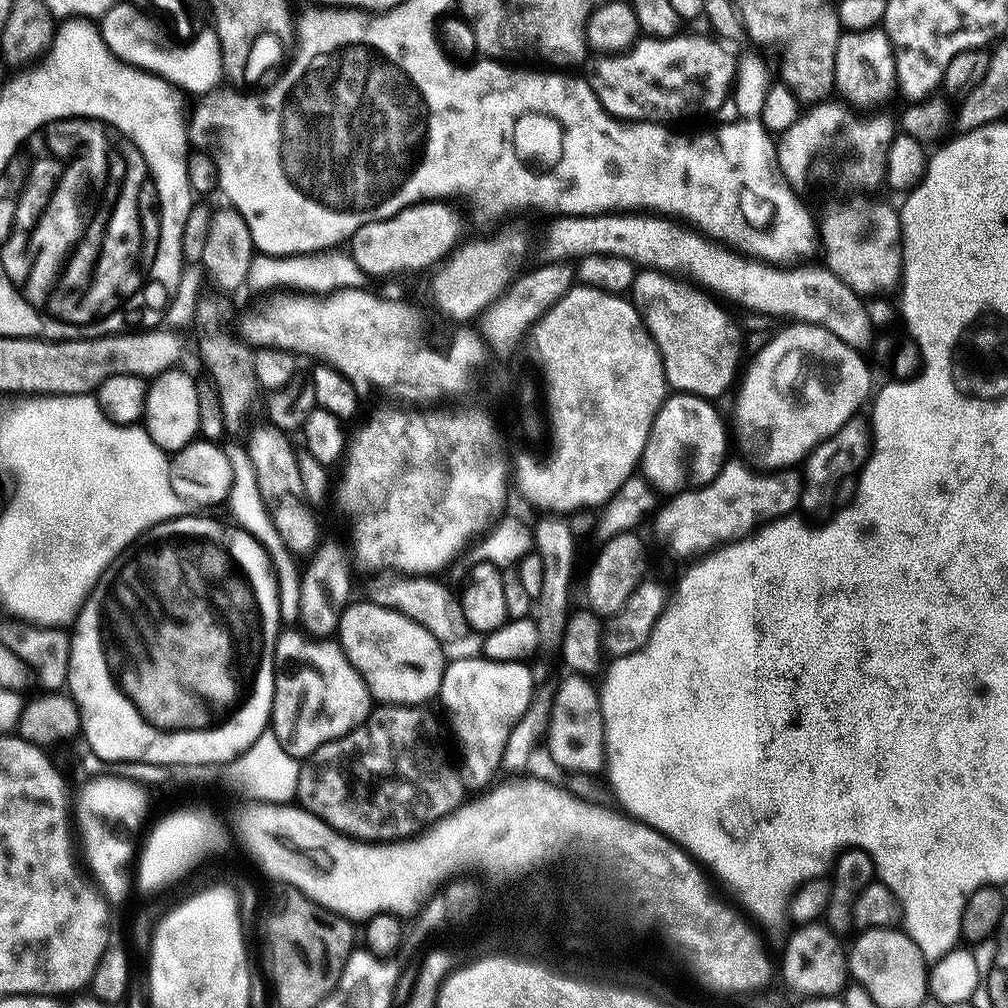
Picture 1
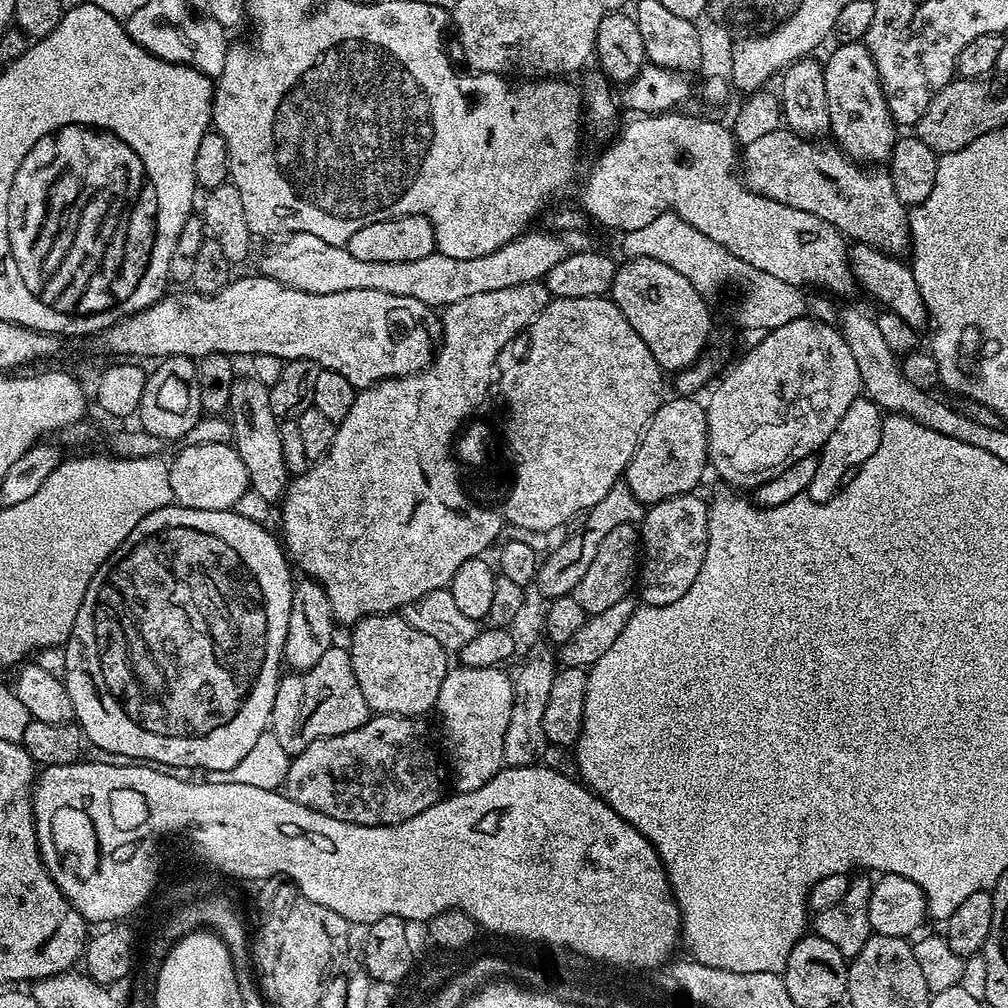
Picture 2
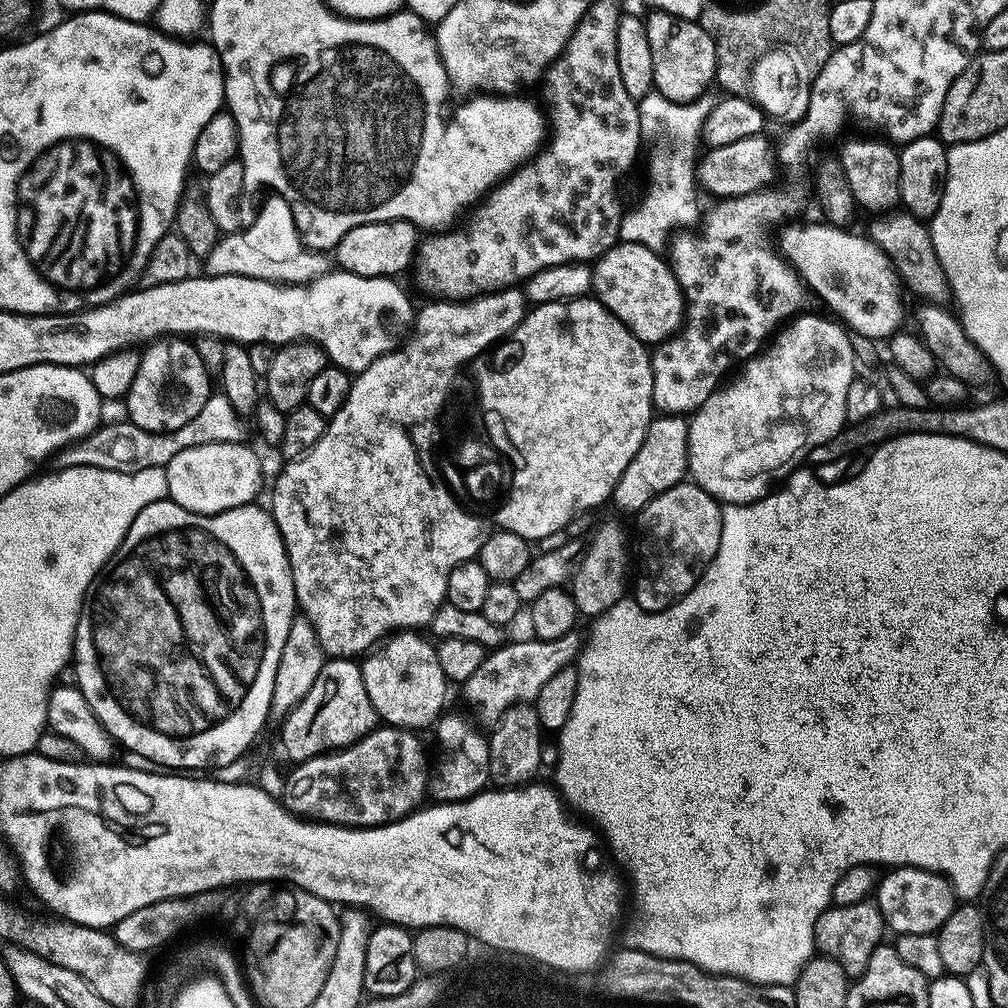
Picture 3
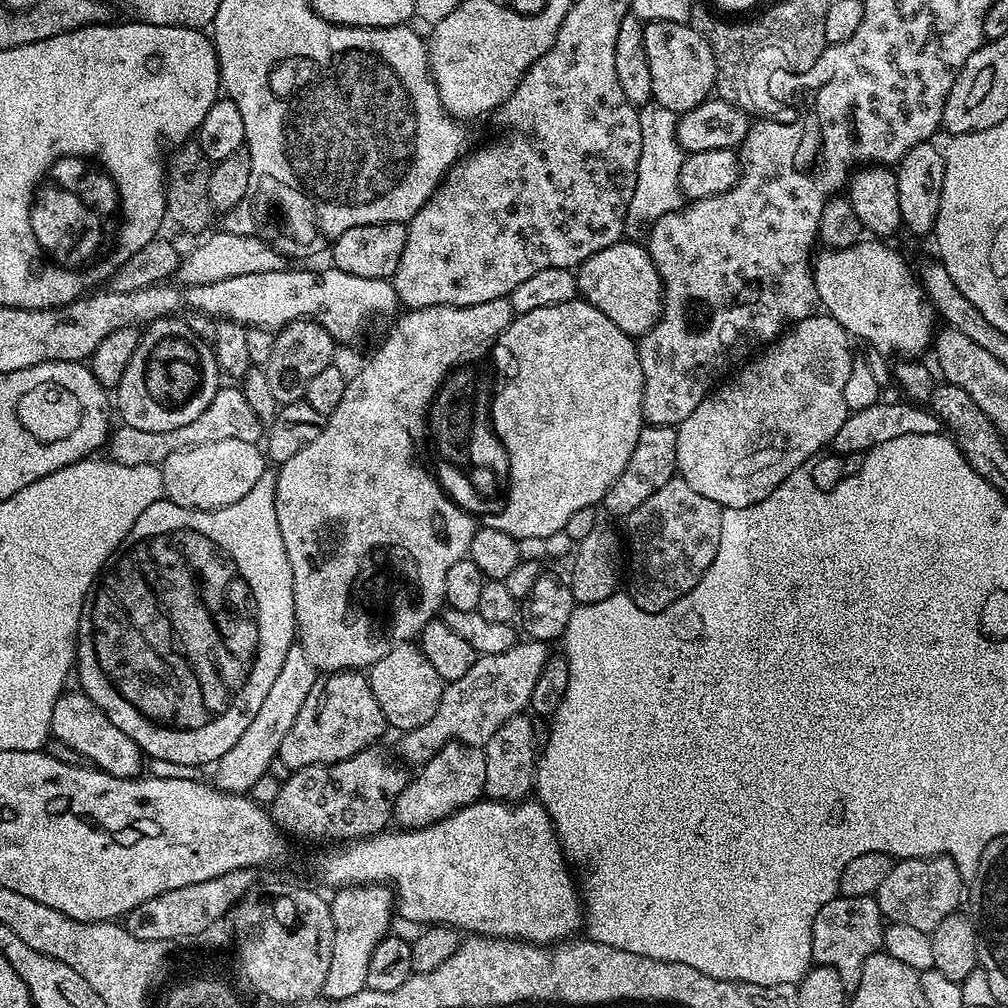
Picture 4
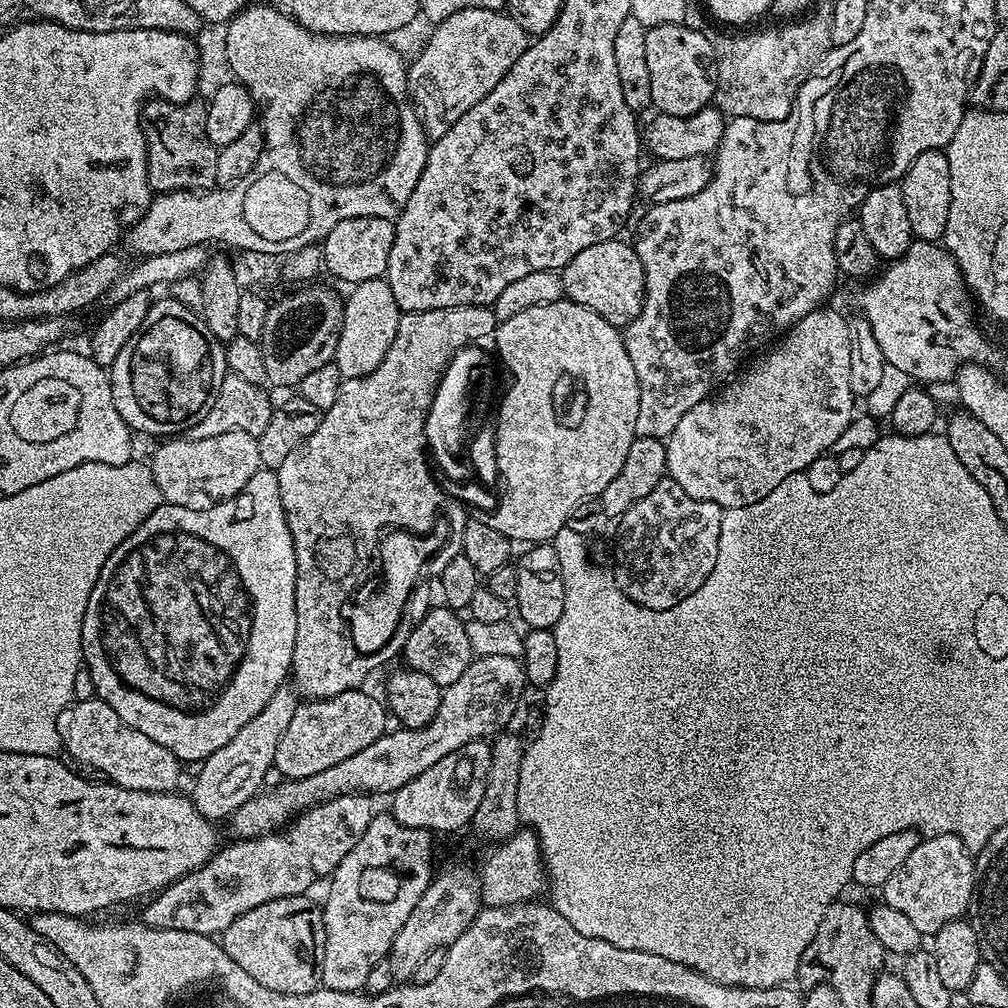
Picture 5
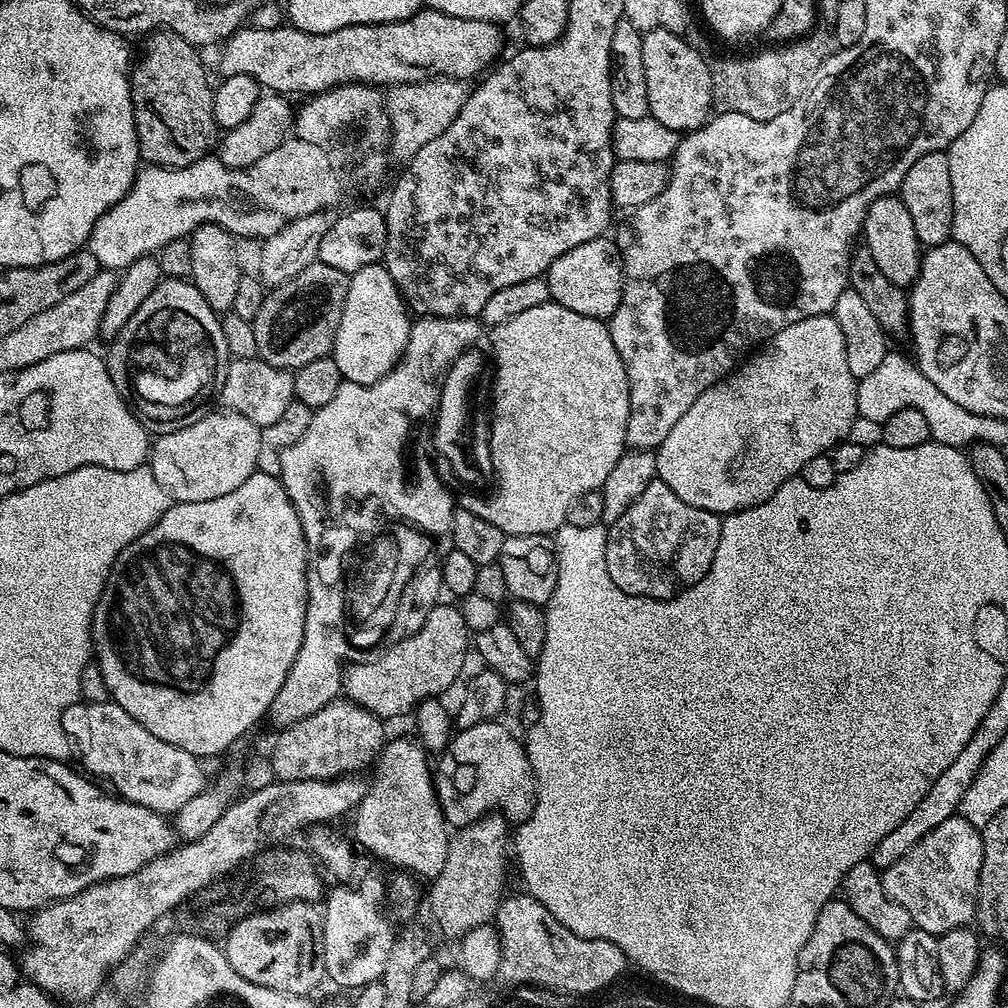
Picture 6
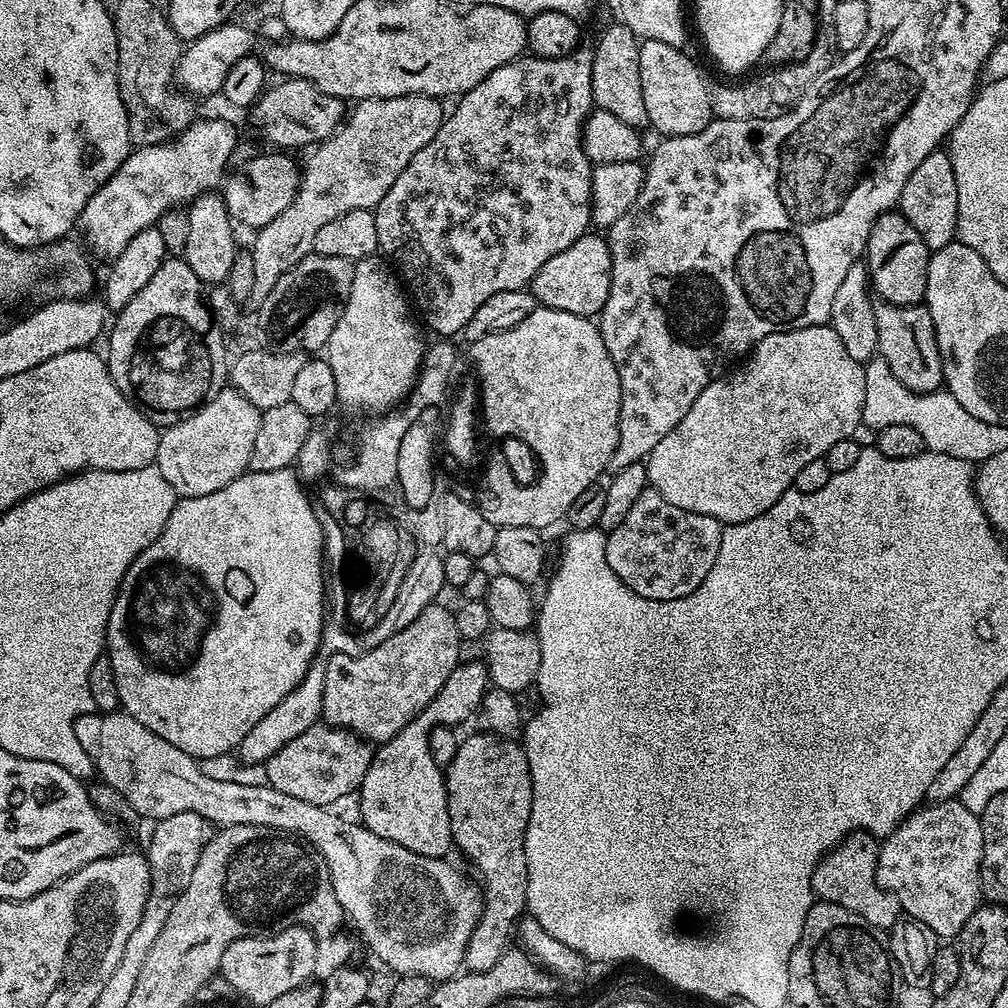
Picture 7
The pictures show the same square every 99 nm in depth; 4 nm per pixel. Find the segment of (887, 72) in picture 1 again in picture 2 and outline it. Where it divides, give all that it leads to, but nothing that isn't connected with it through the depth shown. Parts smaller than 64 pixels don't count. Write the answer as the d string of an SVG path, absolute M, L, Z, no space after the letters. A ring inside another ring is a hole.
M863 42L835 45L836 49L828 56L828 64L823 65L826 82L826 106L830 106L830 136L841 152L861 166L880 166L891 161L892 151L898 139L898 125L892 119L884 91L880 85L874 60Z

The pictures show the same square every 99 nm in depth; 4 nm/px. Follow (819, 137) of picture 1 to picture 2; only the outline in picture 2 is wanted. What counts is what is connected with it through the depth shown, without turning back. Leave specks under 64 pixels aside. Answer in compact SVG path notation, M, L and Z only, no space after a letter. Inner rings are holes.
M787 130L765 134L743 145L742 160L743 156L742 179L750 191L782 202L782 206L806 210L806 214L814 214L833 224L849 241L868 244L887 256L900 258L909 251L909 209L898 198L887 171L869 170L857 164L835 143L813 142Z

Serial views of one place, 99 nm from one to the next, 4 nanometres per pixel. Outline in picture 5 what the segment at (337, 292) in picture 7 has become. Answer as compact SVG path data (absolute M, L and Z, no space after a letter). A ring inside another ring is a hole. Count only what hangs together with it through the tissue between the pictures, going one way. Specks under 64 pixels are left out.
M320 282L297 288L300 288L297 292L269 303L266 326L258 341L262 358L266 358L266 374L271 387L295 389L302 378L307 378L312 371L336 359L344 321L342 296L332 288L323 288Z

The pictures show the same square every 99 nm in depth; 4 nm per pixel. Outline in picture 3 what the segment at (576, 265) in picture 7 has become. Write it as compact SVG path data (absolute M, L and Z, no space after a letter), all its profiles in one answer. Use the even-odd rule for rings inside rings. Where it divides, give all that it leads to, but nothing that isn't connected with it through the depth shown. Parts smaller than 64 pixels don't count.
M618 242L600 259L592 271L592 292L618 322L622 322L645 346L671 340L681 331L686 317L684 291L672 273L671 263L660 252L634 242Z

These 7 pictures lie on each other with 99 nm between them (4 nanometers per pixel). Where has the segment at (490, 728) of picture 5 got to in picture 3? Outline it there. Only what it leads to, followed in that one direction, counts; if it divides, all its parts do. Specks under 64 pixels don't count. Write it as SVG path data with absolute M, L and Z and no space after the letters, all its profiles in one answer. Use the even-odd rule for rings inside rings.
M573 630L562 634L562 638L553 640L527 638L528 640L520 640L517 644L505 642L500 647L491 649L485 655L482 666L478 666L478 670L474 670L474 674L470 674L470 678L463 681L462 688L464 688L465 696L476 707L481 718L489 720L489 722L499 720L502 713L510 706L535 701L538 690L542 690L542 686L546 686L546 682L550 682L550 678L554 678L554 674L558 674L558 670L569 667L579 657L582 651L582 636L580 640L578 633L579 631Z

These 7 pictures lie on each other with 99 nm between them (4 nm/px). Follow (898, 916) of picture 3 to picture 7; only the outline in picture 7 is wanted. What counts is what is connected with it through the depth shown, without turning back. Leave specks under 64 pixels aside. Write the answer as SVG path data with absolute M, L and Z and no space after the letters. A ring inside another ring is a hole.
M959 799L937 800L925 803L895 828L889 836L883 837L878 854L876 881L894 898L898 898L905 917L930 926L938 938L959 937L962 926L982 904L980 891L980 863L984 853L982 826L977 813L971 812Z

